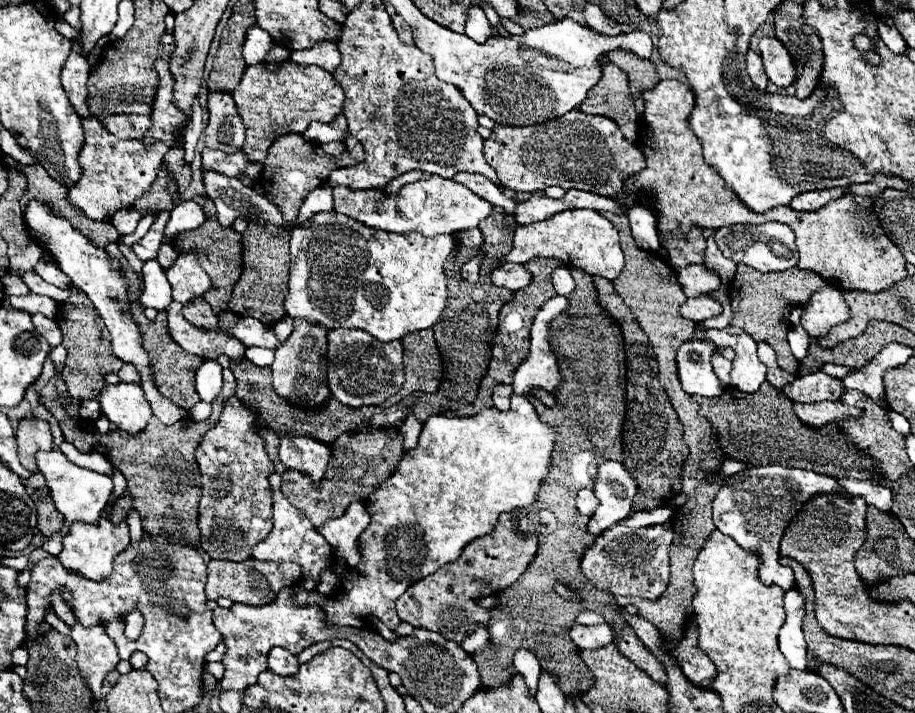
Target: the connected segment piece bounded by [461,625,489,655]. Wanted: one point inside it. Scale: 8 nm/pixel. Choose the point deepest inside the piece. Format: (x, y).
(479, 638)

